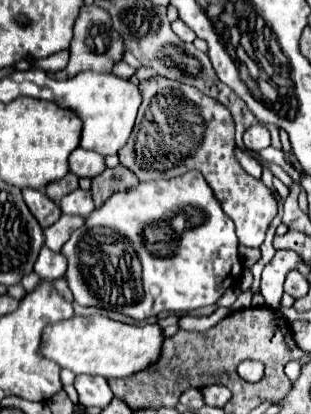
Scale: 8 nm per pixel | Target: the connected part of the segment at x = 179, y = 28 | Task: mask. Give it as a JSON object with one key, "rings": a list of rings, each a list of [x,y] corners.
{"rings":[[[177,18],[175,22],[171,22],[171,28],[173,28],[173,32],[175,32],[181,40],[185,40],[185,42],[193,42],[193,40],[195,40],[195,32],[193,32],[189,26],[185,26],[179,18]]]}

